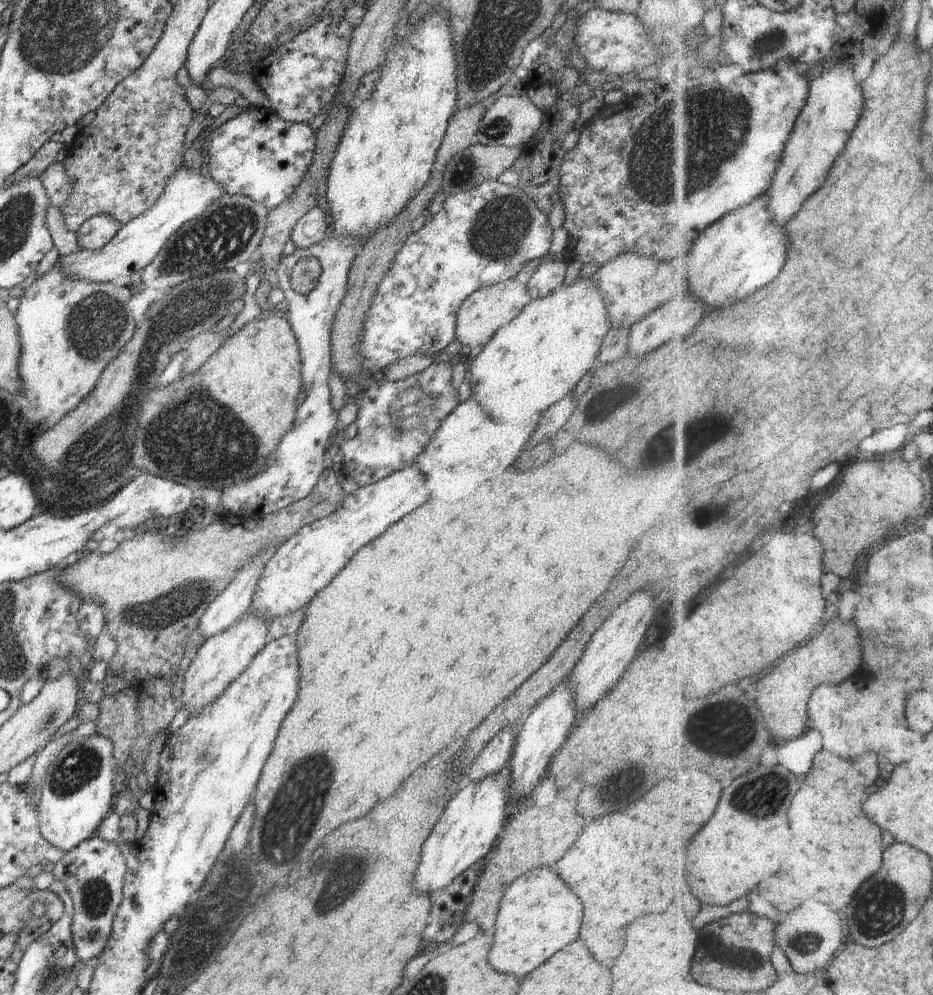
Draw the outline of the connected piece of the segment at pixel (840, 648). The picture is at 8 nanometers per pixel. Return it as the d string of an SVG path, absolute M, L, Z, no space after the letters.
M840 622L824 628L820 636L814 636L814 640L802 648L798 648L794 654L790 654L774 672L770 672L760 682L760 698L758 704L764 708L768 726L776 732L776 736L784 740L798 738L806 734L808 730L808 704L812 700L812 694L818 686L830 682L830 684L842 684L850 676L858 672L862 666L862 638L856 622Z

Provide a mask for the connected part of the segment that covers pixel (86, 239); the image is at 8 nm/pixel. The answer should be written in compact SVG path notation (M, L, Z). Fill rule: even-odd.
M95 215L80 226L76 237L81 248L100 250L114 239L120 228L120 222L114 220L112 216Z

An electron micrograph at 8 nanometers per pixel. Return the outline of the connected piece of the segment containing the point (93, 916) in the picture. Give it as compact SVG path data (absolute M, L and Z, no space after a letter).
M93 836L78 844L77 848L66 852L60 860L54 864L55 879L62 880L64 886L68 889L72 901L74 902L74 916L72 918L71 932L74 938L74 949L77 958L83 963L93 963L102 953L107 944L108 935L113 928L113 921L118 908L122 903L124 894L124 876L127 875L126 857L118 850L114 842L106 842L102 838Z

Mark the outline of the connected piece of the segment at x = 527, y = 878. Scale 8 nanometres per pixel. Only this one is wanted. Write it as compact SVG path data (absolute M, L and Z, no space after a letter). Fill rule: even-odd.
M534 868L510 884L503 893L495 923L493 946L487 957L495 972L523 979L550 960L558 950L578 938L582 902L550 868Z

